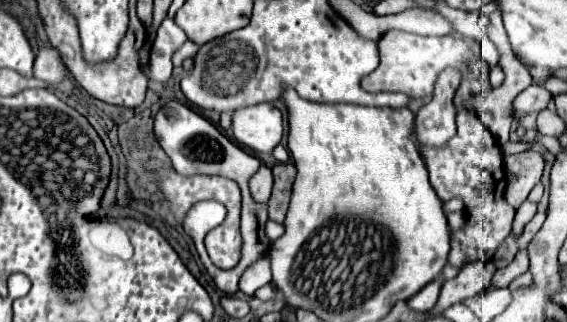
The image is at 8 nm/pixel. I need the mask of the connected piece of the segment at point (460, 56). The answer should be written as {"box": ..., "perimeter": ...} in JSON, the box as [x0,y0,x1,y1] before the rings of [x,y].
{"box":[362,29,472,97],"perimeter":[[[398,29],[386,31],[378,39],[380,65],[374,73],[362,79],[366,91],[400,91],[408,97],[426,97],[432,95],[436,83],[436,65],[442,71],[444,67],[456,67],[460,71],[468,69],[472,57],[470,47],[456,37],[422,37],[416,33],[406,33]]]}

